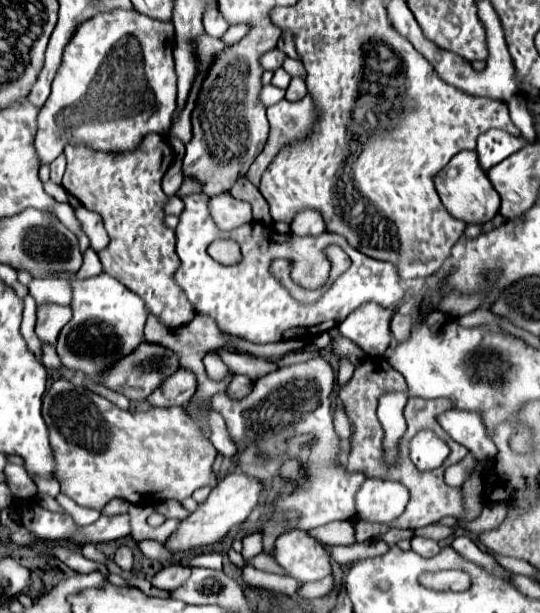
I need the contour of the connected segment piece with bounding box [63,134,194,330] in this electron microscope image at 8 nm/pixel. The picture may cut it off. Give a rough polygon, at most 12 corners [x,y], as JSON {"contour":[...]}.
{"contour":[[161,134],[111,156],[67,146],[63,188],[101,214],[103,272],[167,328],[194,310],[175,288],[163,224]]}

